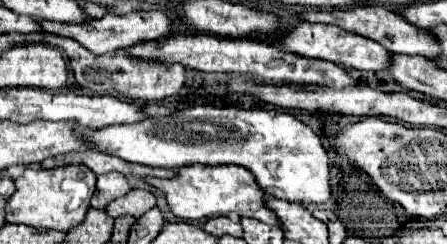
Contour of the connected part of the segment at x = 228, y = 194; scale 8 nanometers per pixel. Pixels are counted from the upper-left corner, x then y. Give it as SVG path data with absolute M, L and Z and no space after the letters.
M194 164L194 166L180 168L178 176L170 178L170 180L164 180L164 178L144 178L144 180L150 182L152 186L160 188L166 194L166 200L168 200L172 212L186 220L200 220L200 218L212 218L212 216L236 212L238 216L256 218L264 224L274 224L276 228L282 226L278 216L274 216L274 210L270 210L266 206L266 192L262 192L262 188L258 188L258 182L254 180L254 176L250 176L250 170L246 170L242 166Z

